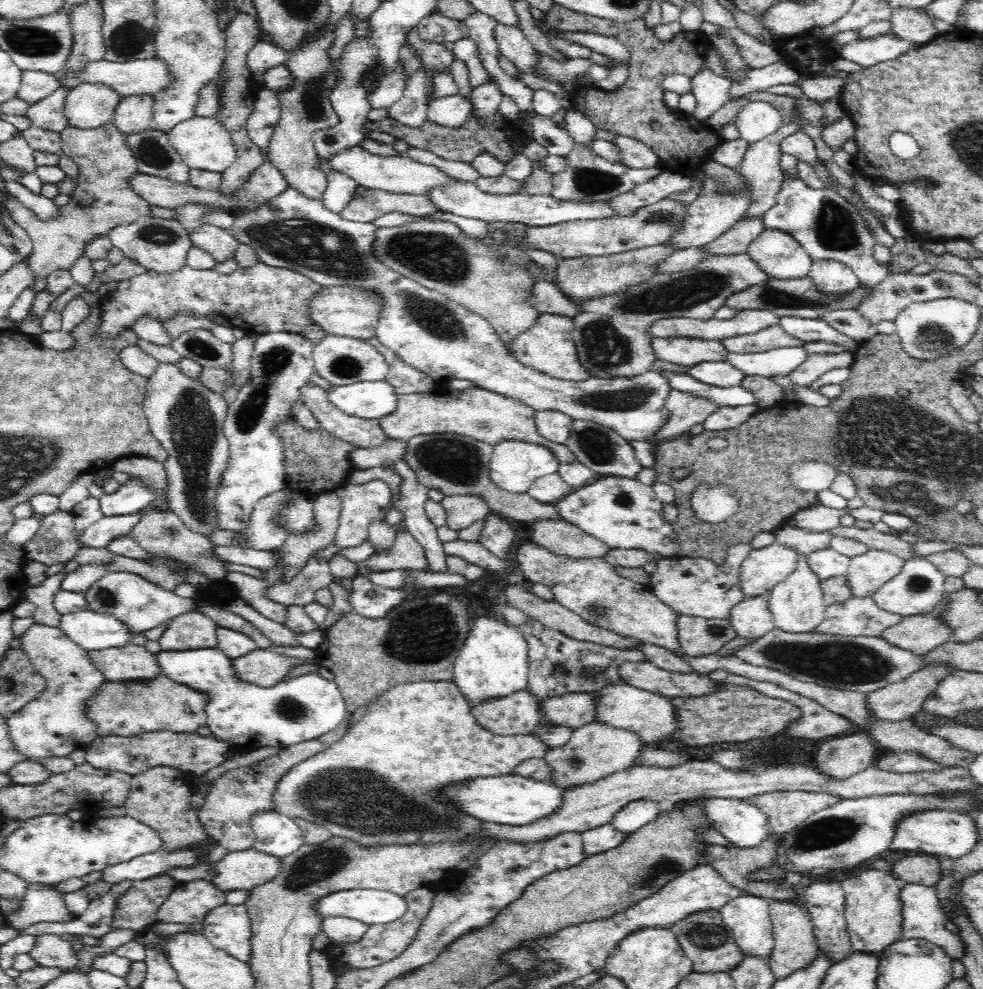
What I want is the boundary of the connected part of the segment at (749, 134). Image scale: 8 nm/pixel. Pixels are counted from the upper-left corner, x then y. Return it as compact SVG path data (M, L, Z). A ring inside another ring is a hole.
M748 101L738 112L735 126L740 139L753 143L778 132L784 123L784 116L770 102Z

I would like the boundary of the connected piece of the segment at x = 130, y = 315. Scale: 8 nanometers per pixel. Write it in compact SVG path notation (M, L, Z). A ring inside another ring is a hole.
M259 262L251 267L238 267L232 274L220 274L213 268L208 270L195 269L187 264L180 270L171 273L146 271L144 274L132 276L126 284L118 286L104 297L99 298L101 305L101 325L95 336L101 340L118 338L124 330L132 329L134 322L142 316L151 316L160 322L170 320L176 312L193 312L204 315L212 311L220 312L221 316L228 319L238 333L256 333L258 335L268 332L298 333L312 341L315 345L320 342L328 332L324 332L309 315L309 302L311 298L321 291L321 286L290 268L273 267L264 262Z

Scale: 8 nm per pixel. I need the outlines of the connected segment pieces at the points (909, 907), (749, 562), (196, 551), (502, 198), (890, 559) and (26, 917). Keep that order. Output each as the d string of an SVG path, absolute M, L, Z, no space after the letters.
M901 884L900 898L903 902L901 924L902 938L921 938L940 946L953 960L964 958L964 943L958 934L952 934L944 925L947 922L945 912L939 903L936 889L923 884Z
M778 541L760 548L752 549L746 560L742 562L742 574L740 585L746 598L768 596L772 588L794 572L801 554L789 546L782 545Z
M152 507L142 509L141 511L142 518L134 526L131 534L144 550L147 550L152 555L186 563L192 569L204 573L211 582L224 581L226 574L228 574L228 570L226 569L227 562L220 559L212 551L214 544L208 537L190 531L182 523L182 520L172 512L167 512L164 509L152 509Z
M459 181L444 184L444 186L436 186L430 192L426 192L426 195L440 209L440 212L451 212L464 218L482 220L488 224L522 223L530 227L541 227L576 220L598 220L614 216L614 207L610 205L610 199L603 201L562 201L554 198L554 195L490 194L478 189L474 182Z
M876 549L850 559L846 579L854 598L870 598L893 576L900 574L905 560Z
M30 882L28 888L26 888L26 894L21 900L20 908L9 914L5 922L16 929L28 928L28 926L37 922L68 922L72 918L70 918L71 914L65 905L63 896L64 894L60 894L55 889L55 884Z

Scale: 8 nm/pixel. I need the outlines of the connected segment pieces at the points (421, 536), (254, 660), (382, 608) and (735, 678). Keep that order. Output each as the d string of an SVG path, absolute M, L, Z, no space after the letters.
M400 460L395 464L394 470L402 476L402 484L398 490L400 496L394 498L391 508L404 515L403 521L409 534L414 536L425 550L429 568L436 572L448 571L444 542L438 539L438 528L430 522L425 512L429 489L417 480L416 472L406 461Z
M256 649L244 656L231 659L235 673L240 680L256 686L271 687L281 682L287 672L302 663L316 663L313 660L290 658L283 654L276 654L268 649Z
M357 574L352 579L352 586L348 589L348 601L351 610L360 616L377 619L382 618L390 609L404 604L408 596L418 591L416 587L406 589L383 588L368 580L365 576Z
M714 670L714 672L710 672L708 674L708 677L720 684L728 683L740 686L748 685L749 687L752 687L754 690L761 692L766 696L784 699L785 701L799 706L802 711L802 716L798 719L797 722L791 724L786 730L786 733L792 738L798 740L803 739L812 741L833 739L834 737L839 737L839 734L842 734L843 732L846 732L847 730L850 730L850 728L852 728L852 723L849 718L846 718L845 716L840 716L835 712L830 712L829 710L826 710L826 708L824 708L821 704L818 704L815 700L810 700L805 696L796 694L796 692L792 692L791 690L782 688L780 686L776 686L771 682L756 682L755 680L750 680L749 678L746 678L746 676L730 674L730 672L726 672L725 670Z

